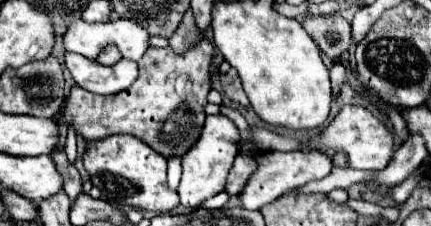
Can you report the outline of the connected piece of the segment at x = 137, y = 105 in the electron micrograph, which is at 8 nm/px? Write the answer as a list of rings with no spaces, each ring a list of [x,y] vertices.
[[[206,38],[186,54],[176,54],[172,48],[148,48],[137,61],[140,74],[128,90],[102,96],[90,94],[74,84],[62,104],[62,110],[52,120],[82,122],[86,138],[94,138],[92,132],[88,132],[92,128],[98,128],[98,138],[106,138],[110,134],[132,134],[164,158],[182,158],[198,142],[206,120],[204,106],[210,92],[210,62],[212,44]]]

